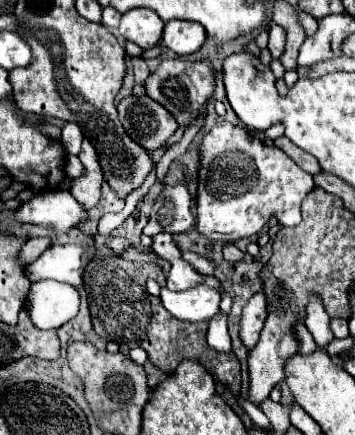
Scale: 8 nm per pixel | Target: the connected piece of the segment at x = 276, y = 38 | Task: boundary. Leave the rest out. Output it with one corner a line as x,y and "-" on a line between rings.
271,24
269,30
269,52
273,58
279,58
283,54
285,46
285,30
279,24

